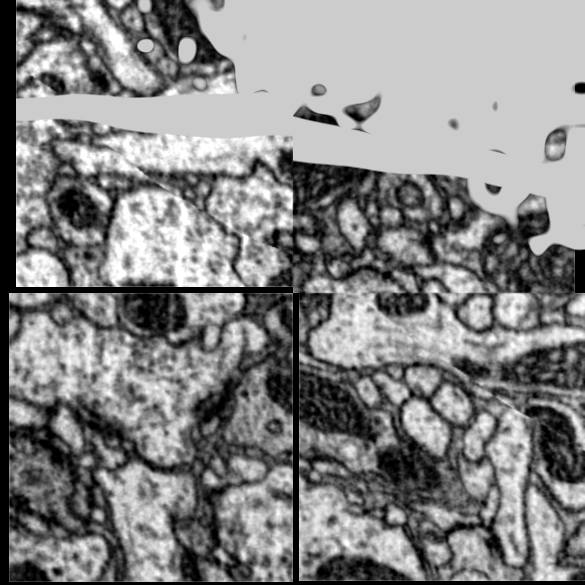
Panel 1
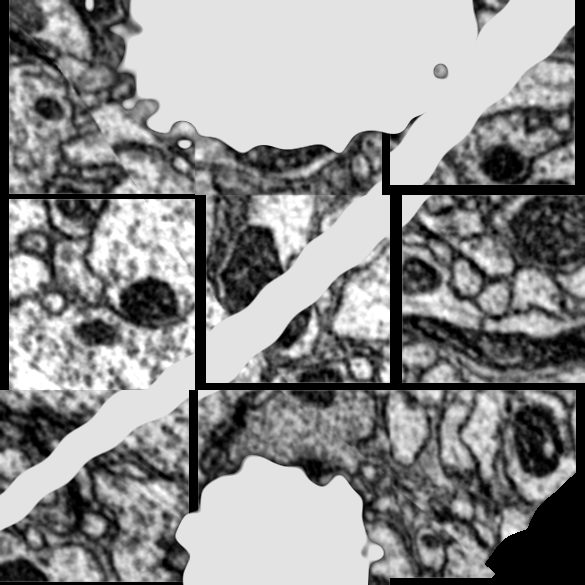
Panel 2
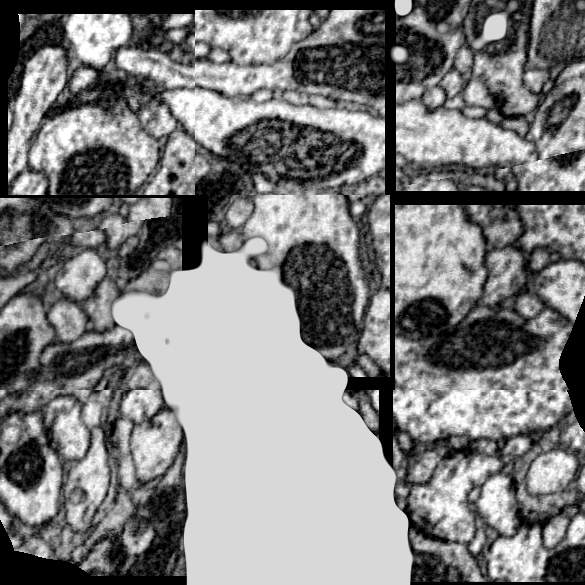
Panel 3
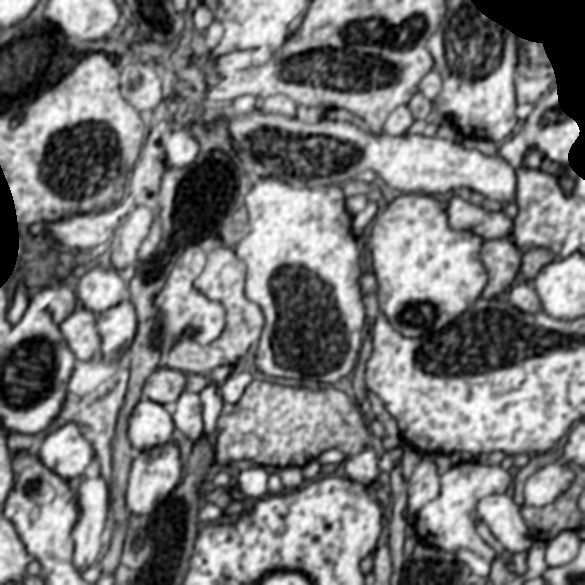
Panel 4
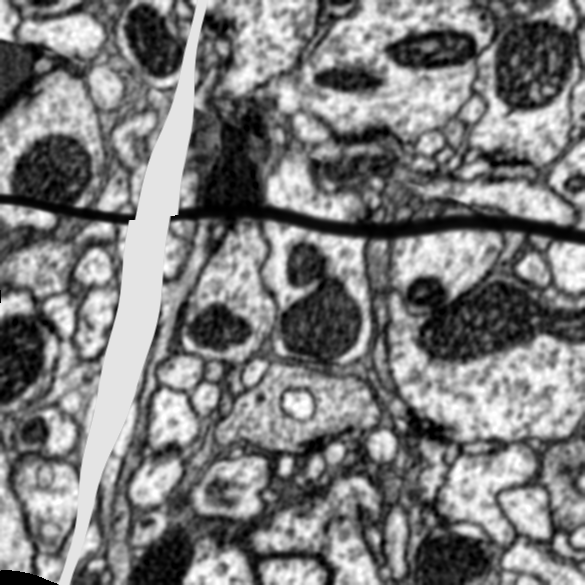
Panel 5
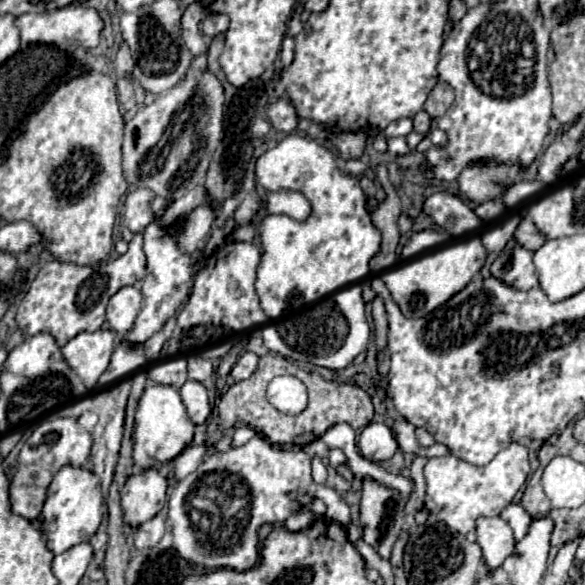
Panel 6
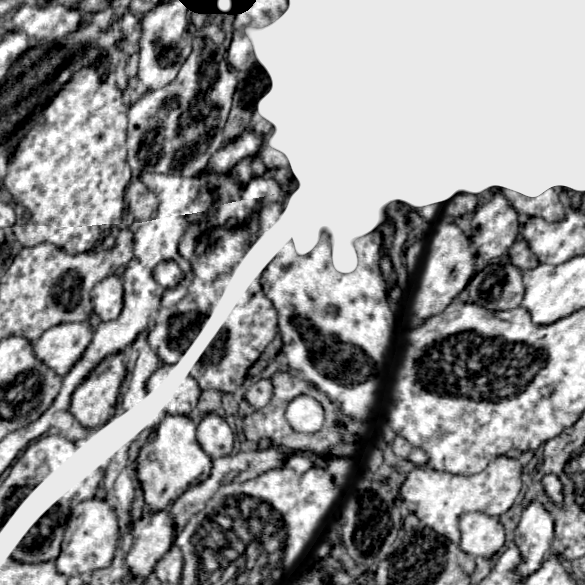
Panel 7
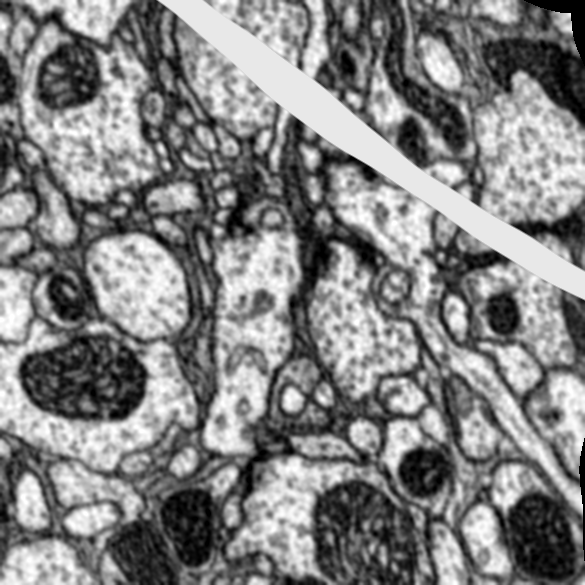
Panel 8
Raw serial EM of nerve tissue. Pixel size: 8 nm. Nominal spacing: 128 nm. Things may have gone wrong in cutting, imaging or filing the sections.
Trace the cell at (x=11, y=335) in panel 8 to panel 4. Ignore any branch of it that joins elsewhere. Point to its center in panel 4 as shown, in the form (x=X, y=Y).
(x=567, y=289)

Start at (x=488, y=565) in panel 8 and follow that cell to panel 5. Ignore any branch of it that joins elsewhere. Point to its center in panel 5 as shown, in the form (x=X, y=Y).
(x=50, y=514)

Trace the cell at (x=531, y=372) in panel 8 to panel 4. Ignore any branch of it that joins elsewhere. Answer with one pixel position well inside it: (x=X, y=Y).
(x=79, y=333)

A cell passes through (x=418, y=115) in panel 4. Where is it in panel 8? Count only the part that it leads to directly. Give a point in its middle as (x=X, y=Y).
(x=176, y=136)

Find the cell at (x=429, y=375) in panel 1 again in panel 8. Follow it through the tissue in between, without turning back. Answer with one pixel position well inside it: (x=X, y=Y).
(x=402, y=396)

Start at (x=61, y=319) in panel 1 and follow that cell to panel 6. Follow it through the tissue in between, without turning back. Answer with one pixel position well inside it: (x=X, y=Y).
(x=514, y=267)

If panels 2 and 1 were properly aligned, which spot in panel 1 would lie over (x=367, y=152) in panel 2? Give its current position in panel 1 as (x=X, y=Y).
(x=379, y=190)

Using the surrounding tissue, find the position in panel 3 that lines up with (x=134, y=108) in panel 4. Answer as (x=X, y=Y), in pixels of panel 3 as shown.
(x=146, y=129)

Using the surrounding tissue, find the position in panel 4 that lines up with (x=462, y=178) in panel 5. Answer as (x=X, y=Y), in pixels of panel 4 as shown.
(x=426, y=159)

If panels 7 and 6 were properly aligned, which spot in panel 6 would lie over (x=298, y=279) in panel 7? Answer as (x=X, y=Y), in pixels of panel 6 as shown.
(x=296, y=279)

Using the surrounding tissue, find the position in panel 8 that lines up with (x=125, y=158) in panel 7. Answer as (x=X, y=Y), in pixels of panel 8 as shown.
(x=478, y=154)

